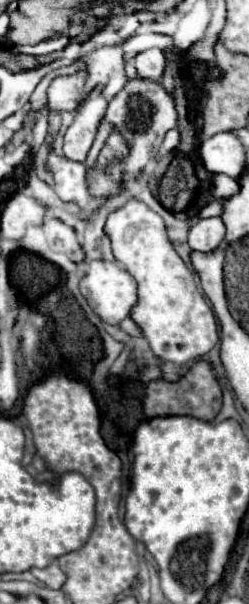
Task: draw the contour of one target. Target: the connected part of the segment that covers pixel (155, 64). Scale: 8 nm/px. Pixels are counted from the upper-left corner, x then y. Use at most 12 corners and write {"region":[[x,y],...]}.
{"region":[[158,47],[134,57],[138,75],[158,81],[166,67]]}

